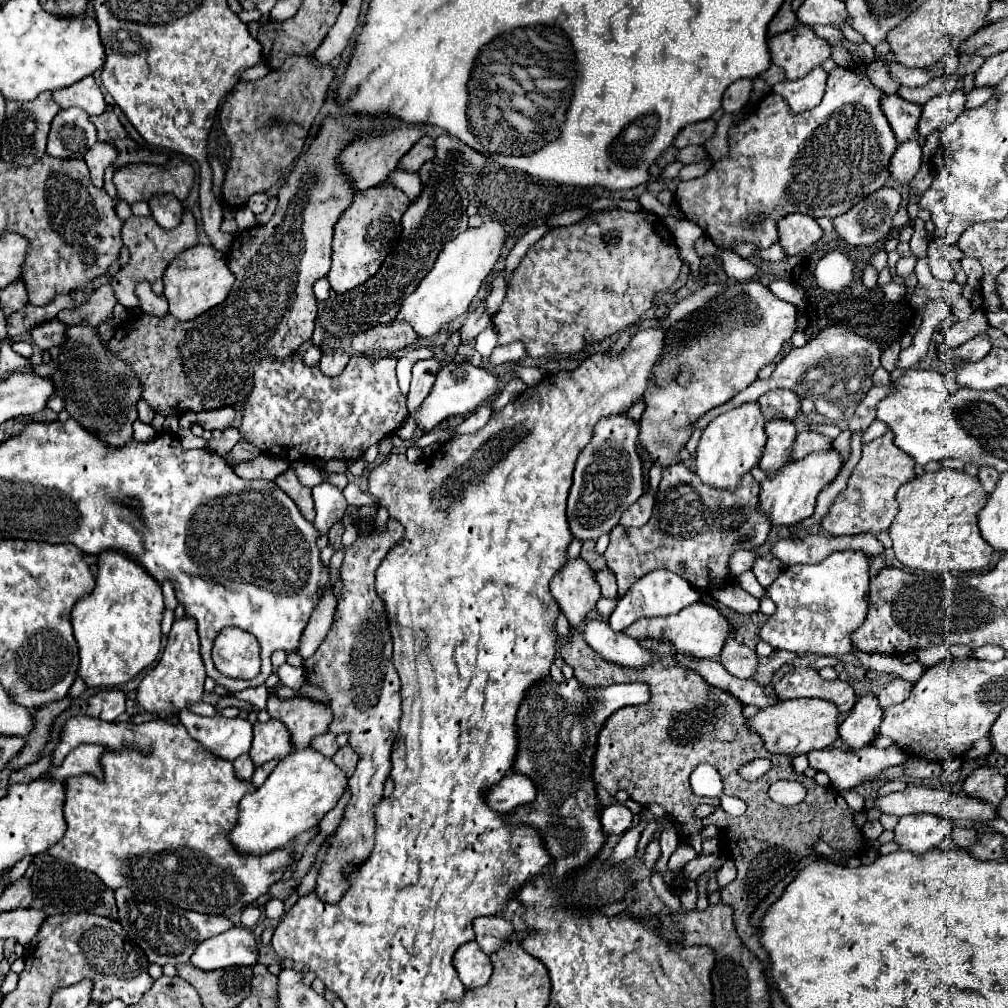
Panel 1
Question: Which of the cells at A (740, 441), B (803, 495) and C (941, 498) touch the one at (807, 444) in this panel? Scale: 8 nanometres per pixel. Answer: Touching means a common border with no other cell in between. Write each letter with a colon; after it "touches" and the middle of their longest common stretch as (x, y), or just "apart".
A: apart
B: touches (811, 453)
C: apart

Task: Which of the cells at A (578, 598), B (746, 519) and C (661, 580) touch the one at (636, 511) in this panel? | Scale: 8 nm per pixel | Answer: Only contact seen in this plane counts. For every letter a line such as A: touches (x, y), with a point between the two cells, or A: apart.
A: apart
B: touches (647, 521)
C: apart

